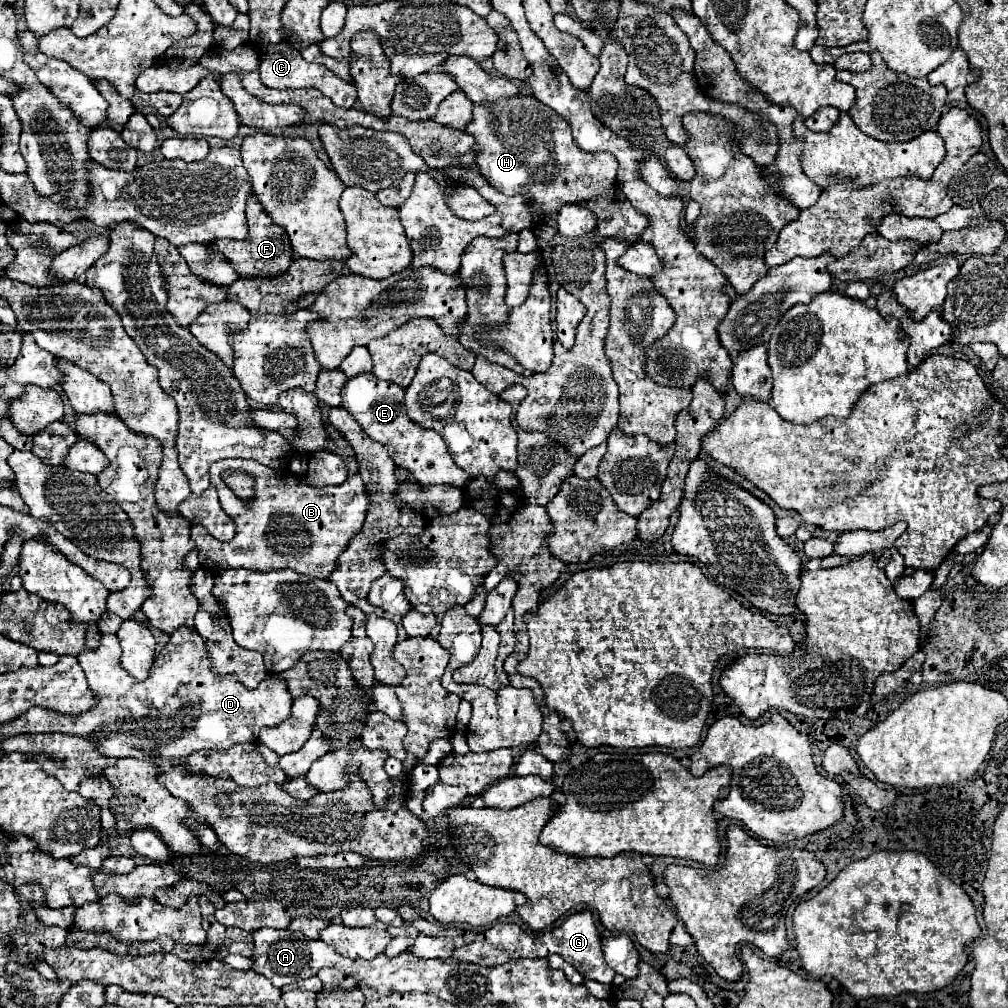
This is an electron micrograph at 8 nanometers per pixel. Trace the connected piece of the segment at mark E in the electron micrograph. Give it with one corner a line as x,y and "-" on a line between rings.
361,373
357,377
347,379
341,393
343,393
341,407
347,409
361,427
365,427
365,433
371,439
379,441
389,451
389,457
395,461
395,465
405,467
409,473
415,475
419,483
453,485
459,489
465,487
465,483
469,483
471,477
465,475
465,471
461,471
453,463
441,435
437,435
435,431
417,427
415,423
409,421
405,411
405,389
389,381
381,381
373,373

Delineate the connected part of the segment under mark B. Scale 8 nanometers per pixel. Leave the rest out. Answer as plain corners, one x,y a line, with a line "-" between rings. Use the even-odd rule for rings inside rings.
225,459
211,465
211,481
223,481
221,471
229,467
247,469
255,477
257,495
253,505
243,509
241,519
239,513
229,513
235,505
225,507
227,515
235,521
235,537
227,543
217,543
217,539
213,539
201,525
191,527
201,567
209,571
223,571
231,567
273,571
289,567
301,575
327,579
327,575
337,569
337,559
349,545
351,537
361,531
369,509
361,475
357,473
335,487
311,487
289,471
273,471
251,459

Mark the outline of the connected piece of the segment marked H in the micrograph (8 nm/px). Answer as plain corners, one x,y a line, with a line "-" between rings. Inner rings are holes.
519,95
509,99
497,99
493,103
481,103
473,107
473,119
467,123
465,131
477,139
477,167
483,177
505,195
533,195
533,209
549,215
557,211
565,203
573,203
579,199
589,199
597,193
607,193
615,187
617,159
609,153
585,153
573,143
569,123
557,115
551,107
545,107
531,95

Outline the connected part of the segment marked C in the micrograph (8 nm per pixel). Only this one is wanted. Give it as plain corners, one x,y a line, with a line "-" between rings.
277,43
273,47
265,47
261,51
261,67
259,67
259,77
265,83
265,87
271,89
317,89
325,97
329,97
337,107
343,109
353,109
357,101
357,89
353,87
351,81
343,81
337,77
333,71
329,71
325,65
317,63
307,63
297,49
293,49
289,43

